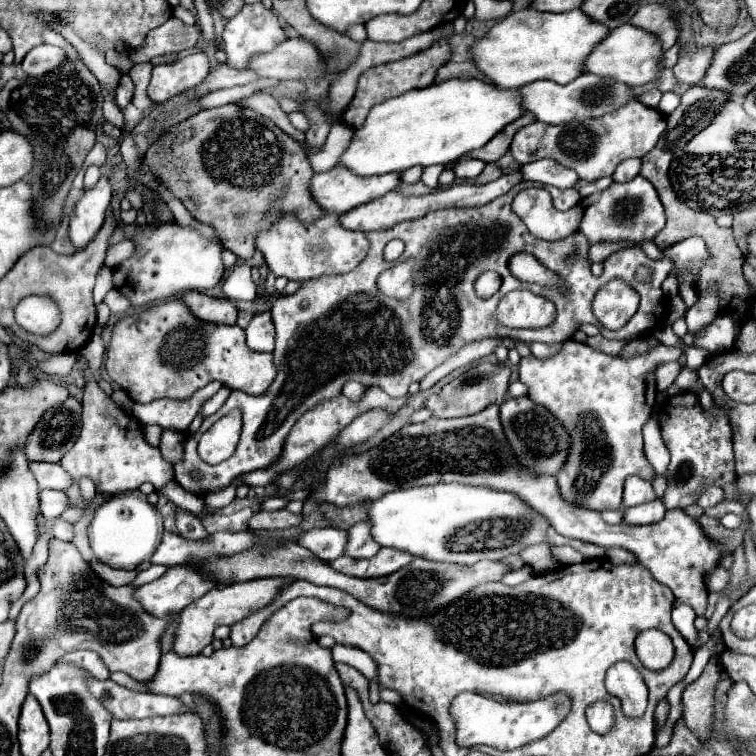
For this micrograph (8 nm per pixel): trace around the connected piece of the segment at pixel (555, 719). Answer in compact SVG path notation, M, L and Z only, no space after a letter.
M461 693L453 699L449 713L457 727L457 745L491 745L497 749L517 749L529 741L537 741L551 733L567 716L571 709L571 700L567 695L557 693L531 703L499 703L487 699L479 693Z

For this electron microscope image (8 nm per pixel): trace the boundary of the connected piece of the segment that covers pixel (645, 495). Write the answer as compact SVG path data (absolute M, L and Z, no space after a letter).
M629 477L625 481L625 493L623 493L623 509L653 501L655 493L649 481L641 479L641 477Z

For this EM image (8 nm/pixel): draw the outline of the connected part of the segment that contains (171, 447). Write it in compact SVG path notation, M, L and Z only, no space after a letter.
M165 429L163 431L161 449L163 449L165 461L169 461L169 463L183 461L183 441L185 441L185 435L183 433L177 433L173 429Z

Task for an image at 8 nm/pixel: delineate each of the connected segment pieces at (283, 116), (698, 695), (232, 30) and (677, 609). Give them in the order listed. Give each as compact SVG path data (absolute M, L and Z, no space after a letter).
M263 91L253 93L253 95L251 95L251 97L247 97L247 99L241 99L241 101L237 103L237 107L257 111L259 115L263 115L263 117L271 119L271 121L273 121L273 123L275 123L279 129L283 129L287 135L291 135L291 137L293 137L293 139L297 139L297 141L305 139L305 137L303 137L305 133L297 131L297 129L295 129L295 127L289 123L287 113L283 113L283 111L281 111L281 107L277 105L277 101L275 101L271 95L263 93Z
M713 655L697 681L687 685L683 691L683 717L689 729L697 733L697 737L705 739L713 727L713 691L719 681L721 663L719 657Z
M261 1L245 5L235 17L231 17L225 25L223 31L223 41L225 41L225 53L227 53L227 63L233 65L235 69L245 69L247 61L253 53L263 53L271 51L277 43L285 41L285 31L277 21L277 15L271 9L265 9Z
M675 601L673 605L673 625L677 627L677 631L693 645L697 641L697 629L693 627L695 621L695 613L689 605Z

